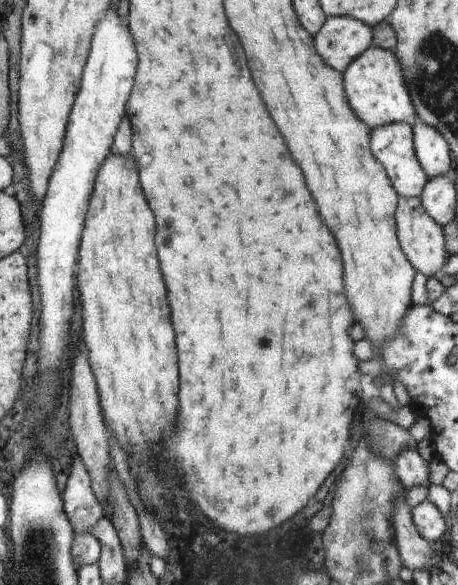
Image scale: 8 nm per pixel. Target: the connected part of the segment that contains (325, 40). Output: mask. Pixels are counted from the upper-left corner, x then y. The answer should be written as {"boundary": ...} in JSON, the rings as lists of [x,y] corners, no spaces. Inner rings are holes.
{"boundary":[[[347,16],[327,17],[326,22],[327,28],[314,37],[314,46],[330,68],[345,75],[346,69],[372,47],[372,28]]]}

